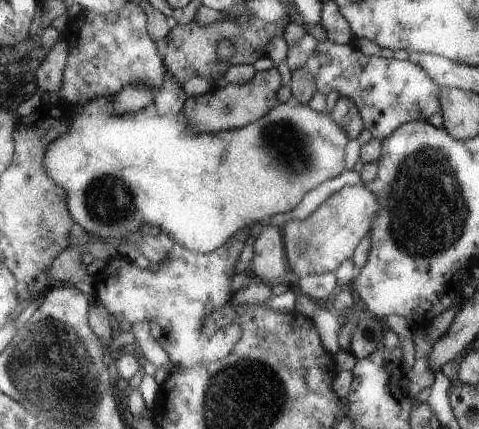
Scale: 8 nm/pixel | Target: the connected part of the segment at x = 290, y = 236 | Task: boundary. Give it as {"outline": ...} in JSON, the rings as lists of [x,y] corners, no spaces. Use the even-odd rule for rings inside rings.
{"outline":[[[352,184],[331,193],[306,218],[286,220],[282,224],[281,244],[290,271],[298,277],[335,271],[344,260],[351,258],[358,242],[370,234],[376,210],[374,192]]]}

